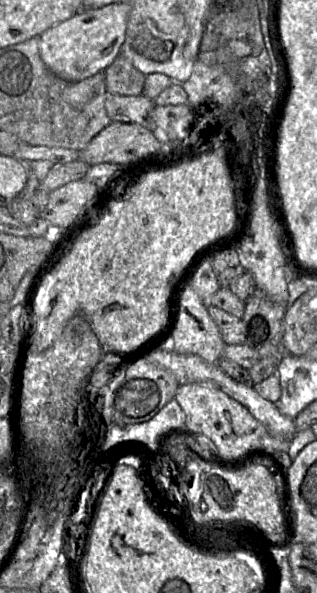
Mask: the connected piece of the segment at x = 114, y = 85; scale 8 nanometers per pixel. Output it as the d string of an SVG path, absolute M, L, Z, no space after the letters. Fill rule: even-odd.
M119 54L104 70L104 75L107 92L126 96L142 95L146 76L124 55Z

